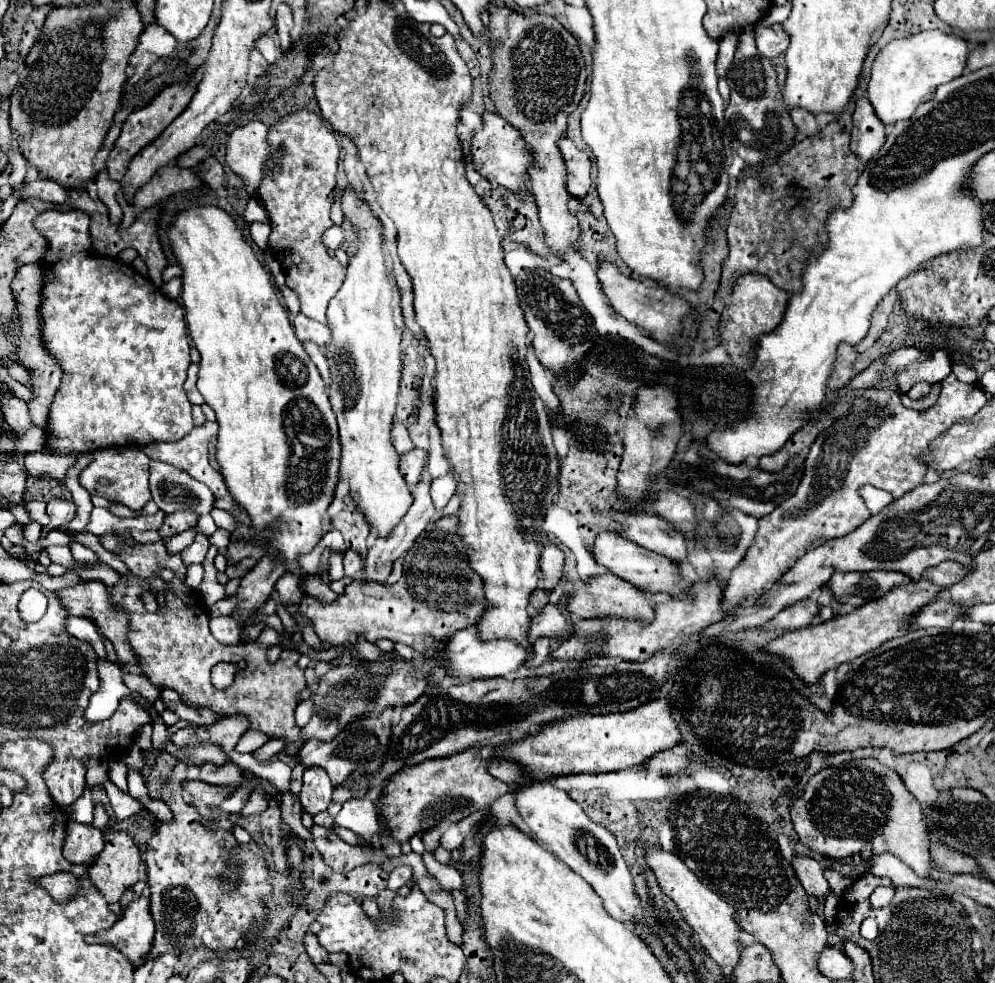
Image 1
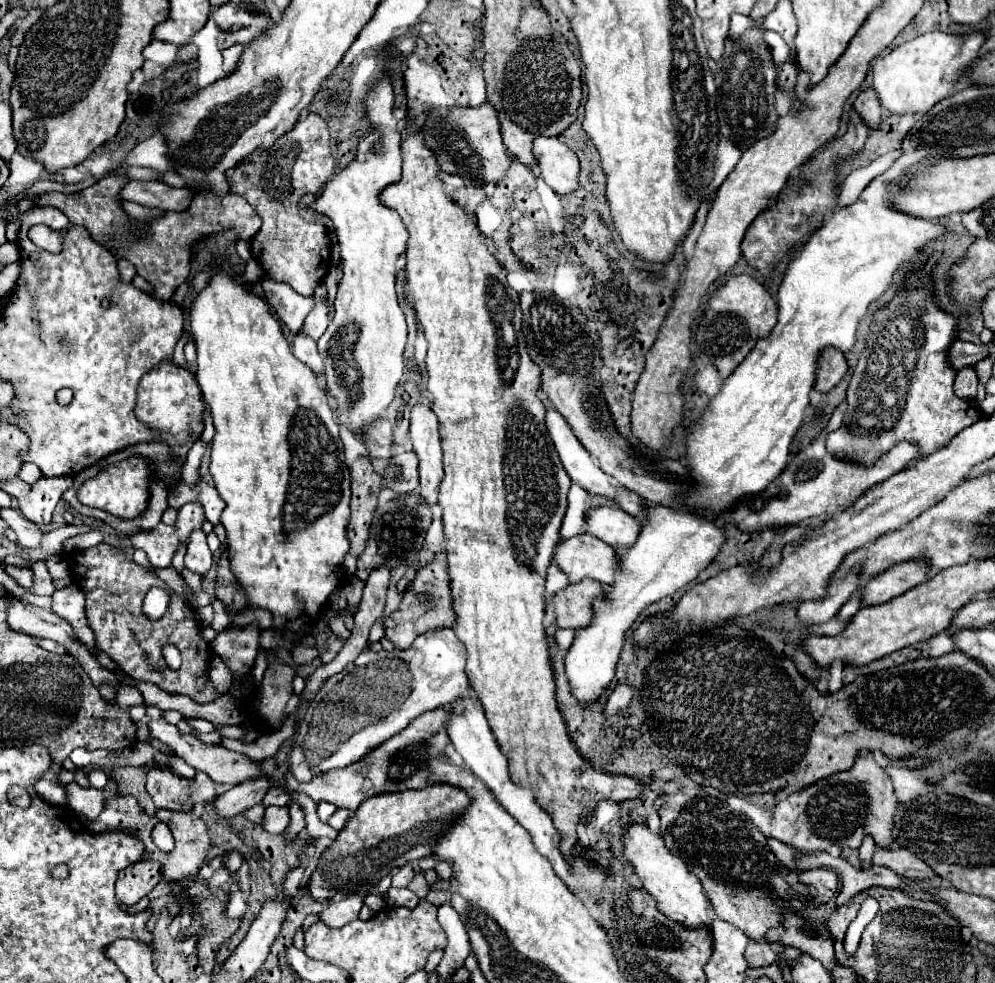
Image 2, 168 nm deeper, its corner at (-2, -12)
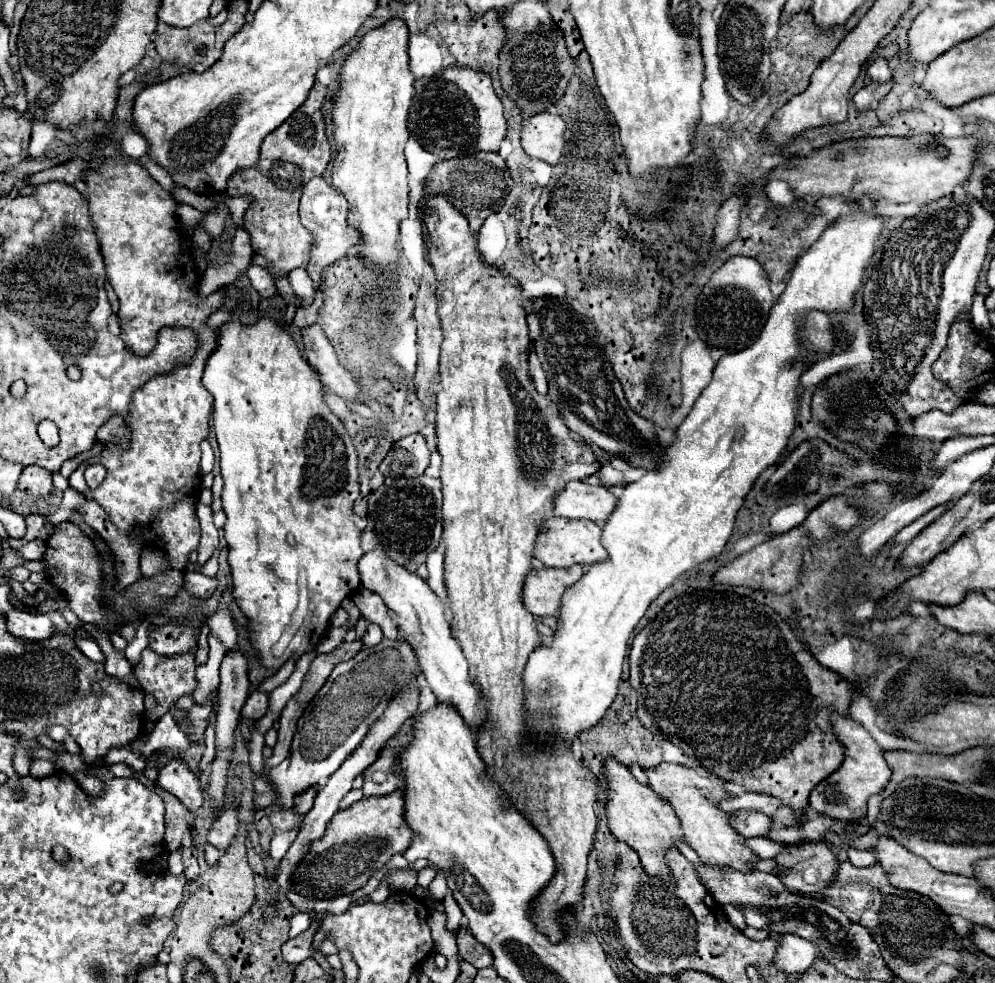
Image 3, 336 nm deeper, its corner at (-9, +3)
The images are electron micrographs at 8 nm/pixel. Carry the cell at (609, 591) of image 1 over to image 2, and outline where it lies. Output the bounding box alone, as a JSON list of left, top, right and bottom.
[551,579,605,631]

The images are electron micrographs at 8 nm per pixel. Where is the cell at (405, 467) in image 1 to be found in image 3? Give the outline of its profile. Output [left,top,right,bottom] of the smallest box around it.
[380,434,430,478]

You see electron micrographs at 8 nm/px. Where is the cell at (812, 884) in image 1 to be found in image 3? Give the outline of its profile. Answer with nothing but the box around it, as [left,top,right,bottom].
[732,810,772,838]

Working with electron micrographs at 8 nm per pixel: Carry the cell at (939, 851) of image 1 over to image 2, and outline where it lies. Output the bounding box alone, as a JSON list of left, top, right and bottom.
[873,849,937,881]

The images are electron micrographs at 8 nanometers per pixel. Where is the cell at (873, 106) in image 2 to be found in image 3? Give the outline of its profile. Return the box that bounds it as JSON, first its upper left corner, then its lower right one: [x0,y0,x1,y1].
[866,58,892,84]

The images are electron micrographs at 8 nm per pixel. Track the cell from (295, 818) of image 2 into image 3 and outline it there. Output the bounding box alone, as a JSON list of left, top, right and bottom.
[268,830,298,860]

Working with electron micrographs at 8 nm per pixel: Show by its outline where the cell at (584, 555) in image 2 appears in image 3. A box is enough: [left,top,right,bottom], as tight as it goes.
[534,516,608,568]

